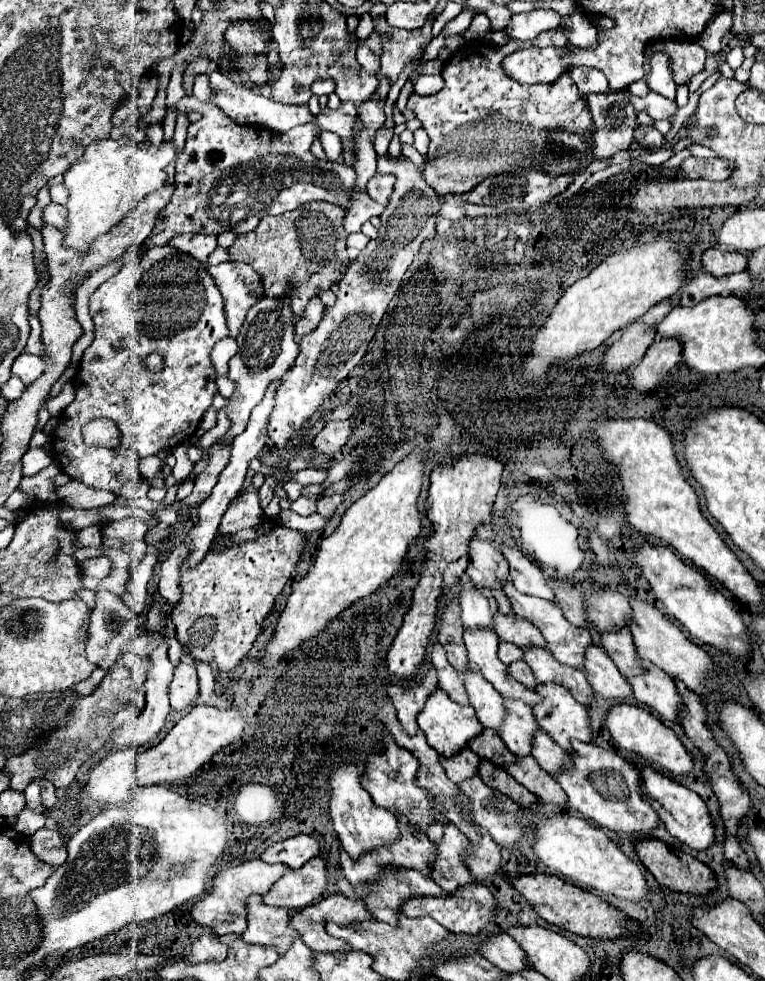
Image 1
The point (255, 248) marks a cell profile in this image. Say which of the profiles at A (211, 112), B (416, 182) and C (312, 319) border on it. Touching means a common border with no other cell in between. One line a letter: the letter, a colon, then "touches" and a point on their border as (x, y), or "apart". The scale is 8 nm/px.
A: touches (293, 210)
B: touches (343, 274)
C: touches (305, 306)

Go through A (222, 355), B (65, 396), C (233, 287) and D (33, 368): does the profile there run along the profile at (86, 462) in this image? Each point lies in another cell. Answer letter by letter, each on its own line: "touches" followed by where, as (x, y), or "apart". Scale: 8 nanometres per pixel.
A: touches (210, 353)
B: touches (74, 393)
C: touches (222, 299)
D: apart

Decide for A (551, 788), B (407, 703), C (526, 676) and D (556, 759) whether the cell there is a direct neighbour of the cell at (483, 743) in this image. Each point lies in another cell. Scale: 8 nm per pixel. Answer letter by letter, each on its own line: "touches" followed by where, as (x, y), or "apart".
A: touches (511, 762)
B: apart
C: apart
D: apart

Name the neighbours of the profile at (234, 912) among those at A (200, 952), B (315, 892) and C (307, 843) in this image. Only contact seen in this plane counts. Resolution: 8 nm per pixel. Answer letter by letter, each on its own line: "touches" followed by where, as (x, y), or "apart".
A: touches (212, 932)
B: touches (274, 883)
C: touches (273, 863)

